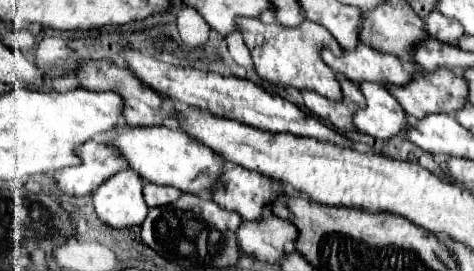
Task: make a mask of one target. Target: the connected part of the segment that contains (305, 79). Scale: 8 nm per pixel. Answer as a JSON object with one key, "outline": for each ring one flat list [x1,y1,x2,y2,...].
{"outline":[[254,18,238,20,238,24,240,24,240,32,244,36,244,42,246,42,248,50,252,52,254,68,262,80,276,84,276,86,312,90,312,92,326,96,328,100,336,100,336,102,342,100,342,88,340,88,340,82,336,80,336,74,320,58,322,48,332,50,334,56,342,54,340,44,334,40,334,36,326,28,322,28,320,24,310,22,310,20,302,22,302,26,298,26,298,28,262,24,260,20,254,20]]}

